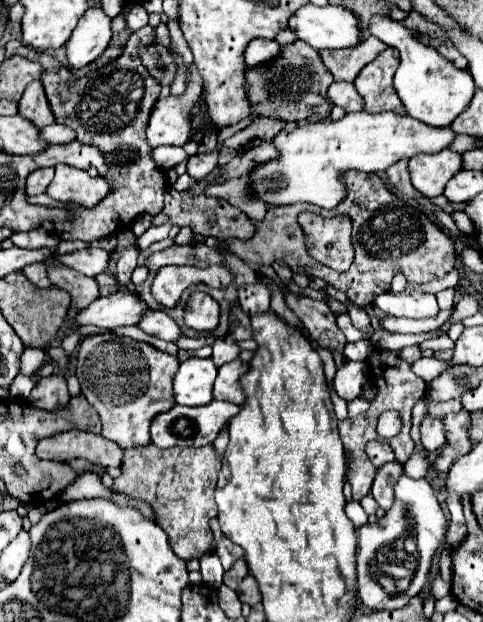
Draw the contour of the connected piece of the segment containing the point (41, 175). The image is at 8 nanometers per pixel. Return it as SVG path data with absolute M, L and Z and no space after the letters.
M38 168L34 170L28 180L26 180L26 194L28 196L36 196L36 194L44 194L48 184L54 178L54 168Z

